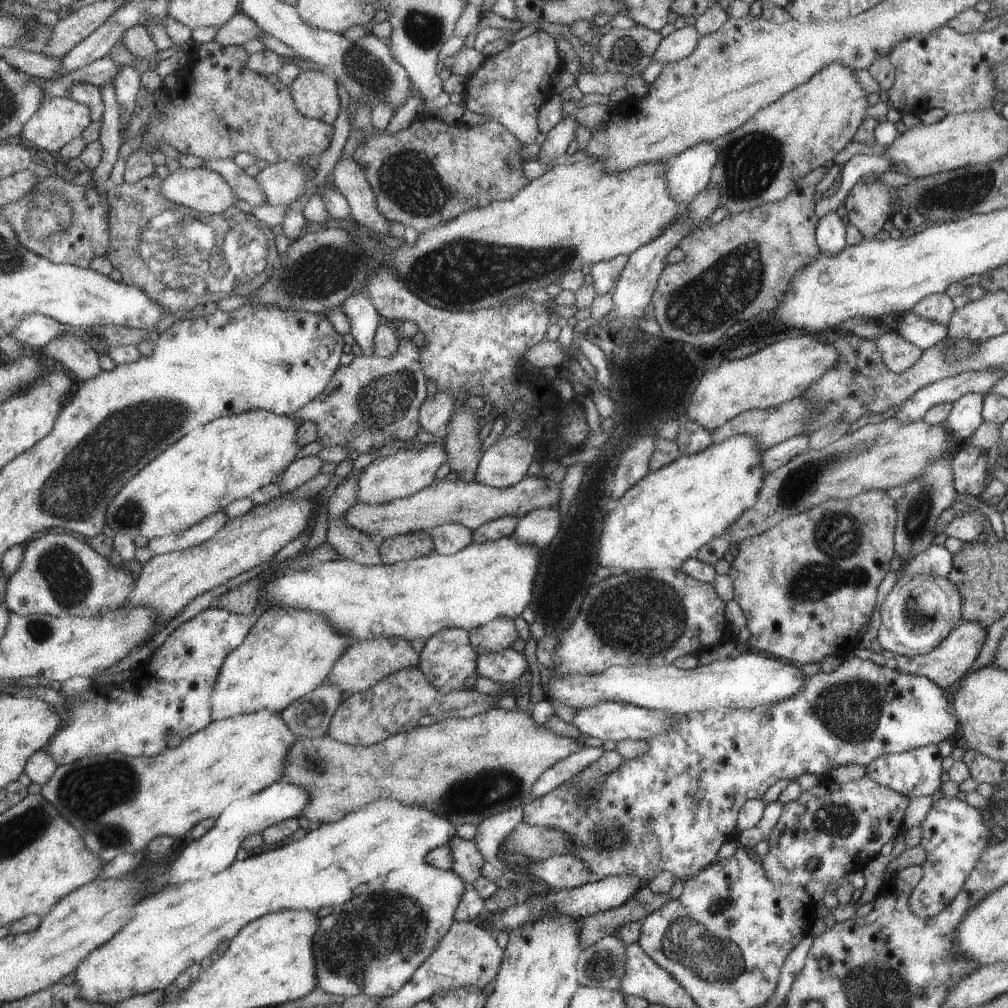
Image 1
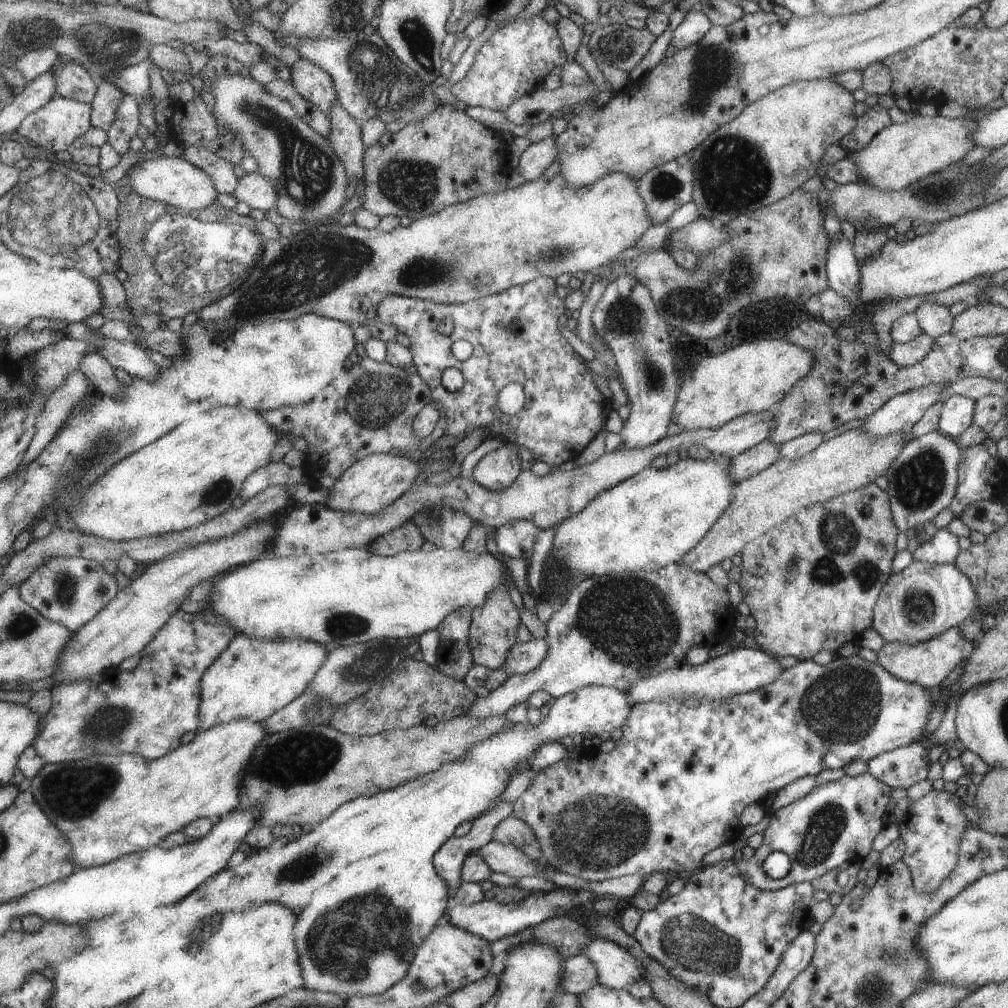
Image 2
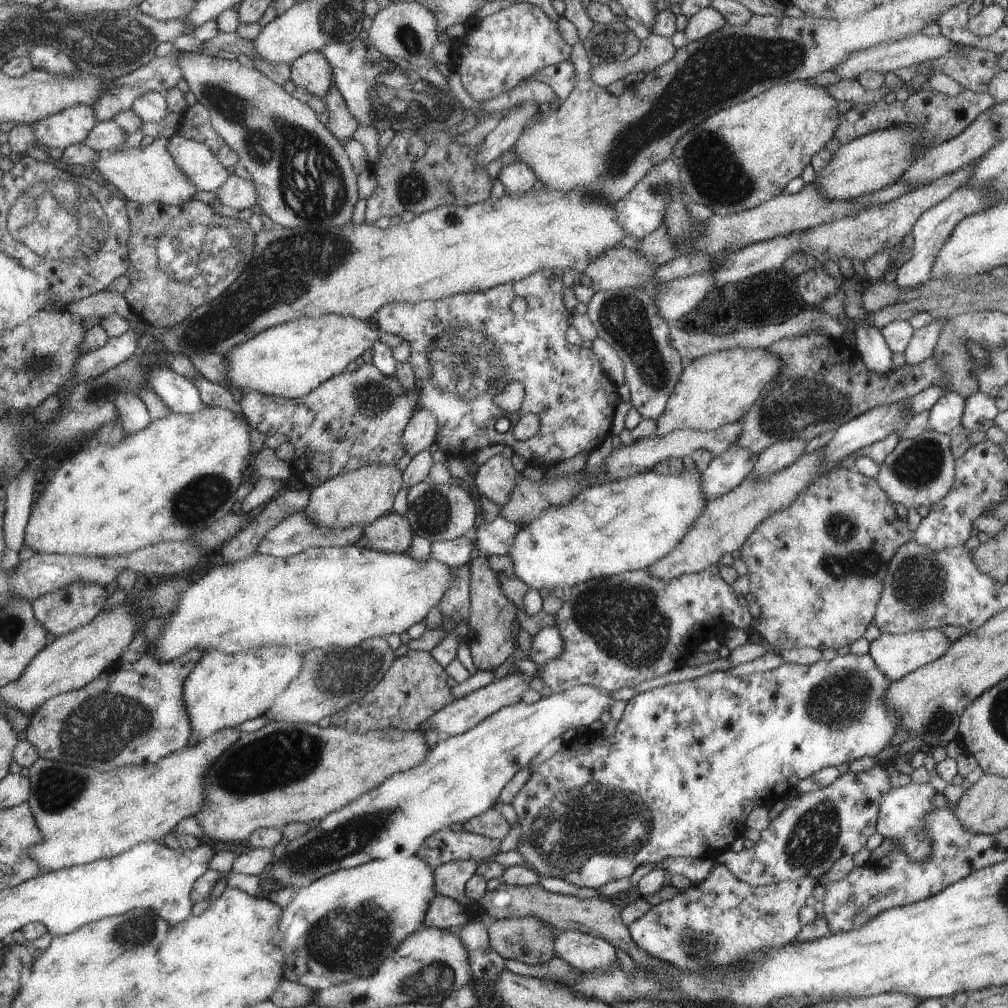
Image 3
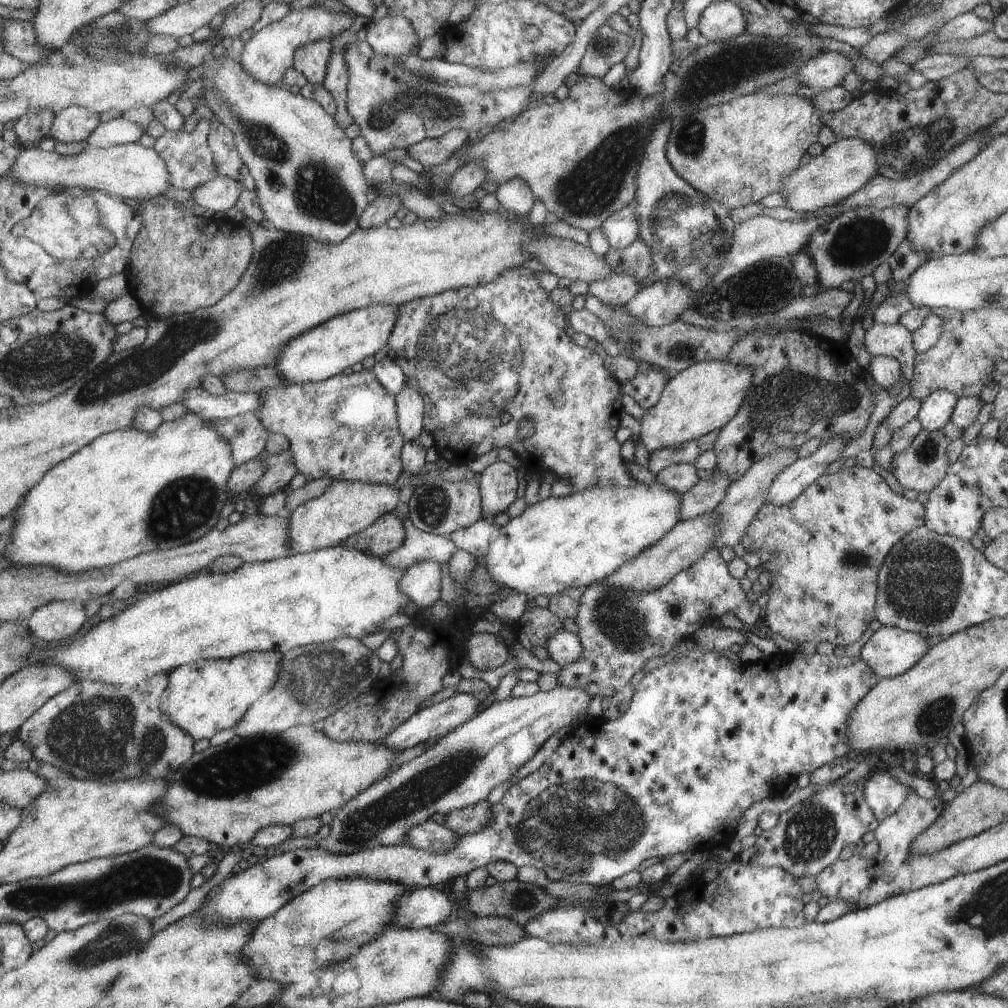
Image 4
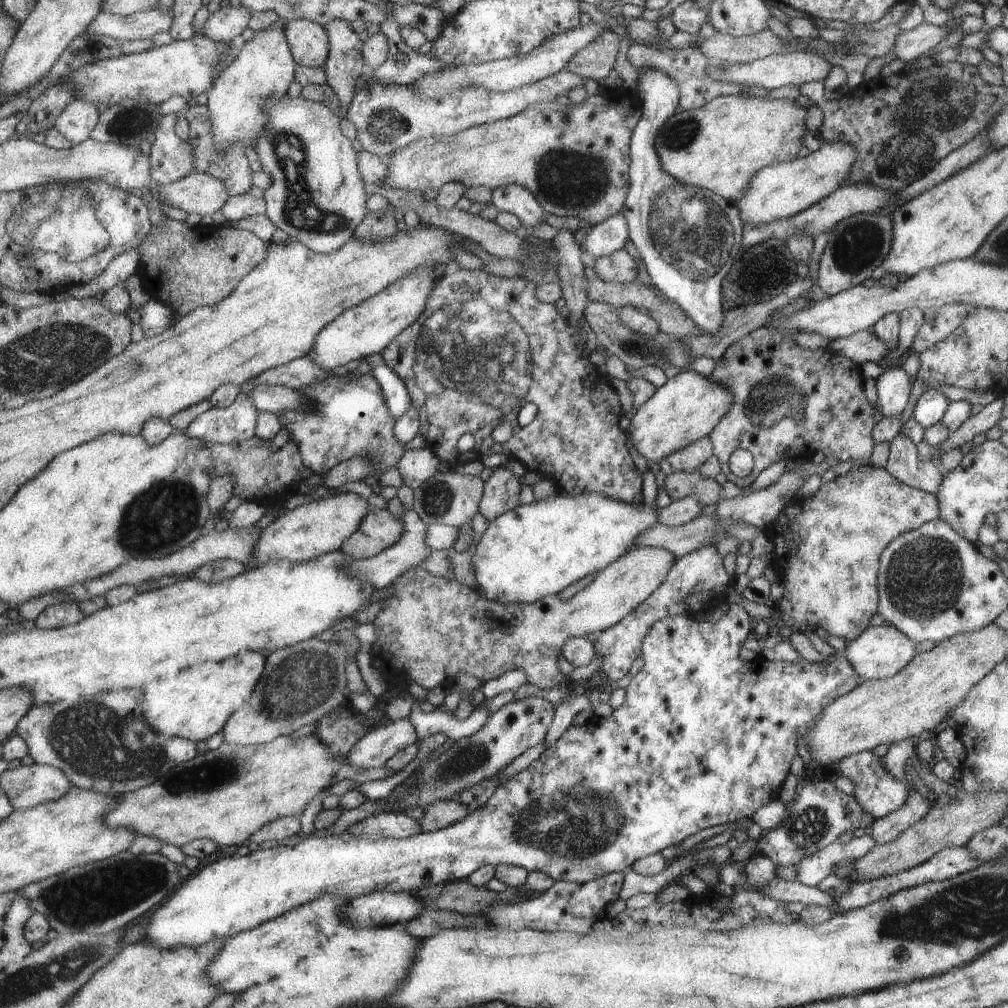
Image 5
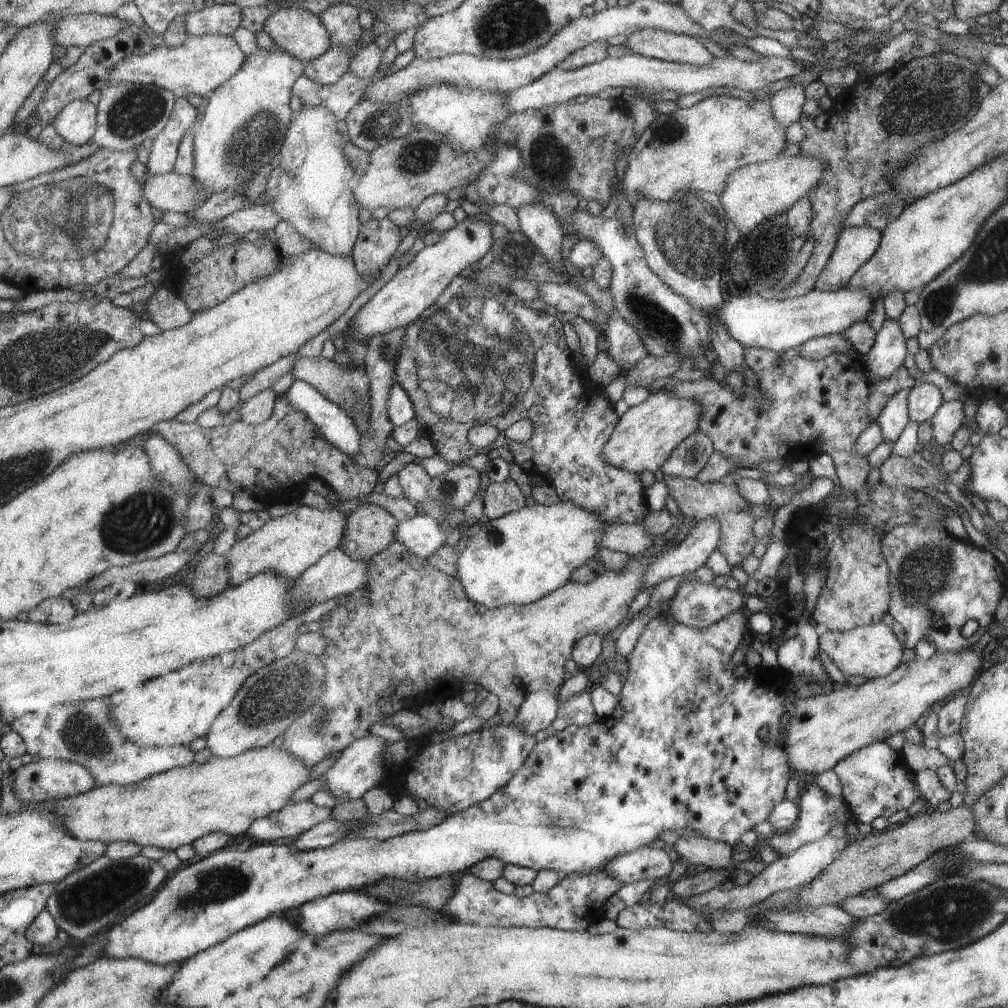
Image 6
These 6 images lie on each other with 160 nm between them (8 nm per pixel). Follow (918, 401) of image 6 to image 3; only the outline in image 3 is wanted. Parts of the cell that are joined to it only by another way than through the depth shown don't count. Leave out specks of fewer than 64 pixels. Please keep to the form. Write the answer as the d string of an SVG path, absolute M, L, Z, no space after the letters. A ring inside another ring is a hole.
M948 391L937 398L937 402L927 411L927 431L948 433L962 420L966 400L958 393Z

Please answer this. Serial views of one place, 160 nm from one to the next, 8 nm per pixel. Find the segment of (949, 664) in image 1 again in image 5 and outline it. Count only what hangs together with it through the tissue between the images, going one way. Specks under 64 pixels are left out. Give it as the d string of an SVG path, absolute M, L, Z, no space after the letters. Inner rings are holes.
M895 627L867 628L857 639L849 641L842 652L852 667L867 679L886 679L902 670L915 656L915 644L905 633Z

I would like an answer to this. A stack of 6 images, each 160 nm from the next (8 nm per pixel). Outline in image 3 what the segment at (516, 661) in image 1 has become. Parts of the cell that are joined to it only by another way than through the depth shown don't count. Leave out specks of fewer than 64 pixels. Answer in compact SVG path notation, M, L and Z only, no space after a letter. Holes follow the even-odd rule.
M557 626L539 630L532 639L528 659L537 667L545 666L563 652L563 636L559 634Z

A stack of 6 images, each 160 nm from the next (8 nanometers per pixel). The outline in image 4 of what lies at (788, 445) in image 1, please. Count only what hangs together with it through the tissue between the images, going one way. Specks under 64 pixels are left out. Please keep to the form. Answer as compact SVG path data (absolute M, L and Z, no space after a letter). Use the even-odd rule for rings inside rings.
M719 469L712 474L712 479L695 481L687 492L682 493L680 520L684 521L713 510L724 498L729 483L728 478Z

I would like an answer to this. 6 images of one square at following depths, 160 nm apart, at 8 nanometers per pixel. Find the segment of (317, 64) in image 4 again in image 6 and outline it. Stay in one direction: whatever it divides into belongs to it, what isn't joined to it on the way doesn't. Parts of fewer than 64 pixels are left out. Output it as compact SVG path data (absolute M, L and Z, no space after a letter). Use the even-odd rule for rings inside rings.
M301 7L275 9L263 22L262 30L279 49L301 62L314 60L330 48L326 26L318 15Z

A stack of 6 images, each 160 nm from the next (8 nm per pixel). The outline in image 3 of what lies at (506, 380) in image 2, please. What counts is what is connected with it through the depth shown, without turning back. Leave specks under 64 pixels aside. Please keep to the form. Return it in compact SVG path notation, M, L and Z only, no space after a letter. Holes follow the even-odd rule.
M540 269L539 271L533 272L530 276L525 276L525 278L523 278L522 280L517 280L516 282L501 284L501 285L495 286L494 288L489 288L488 290L485 290L485 291L471 292L471 293L458 293L458 294L453 294L452 296L441 298L440 300L420 301L419 303L415 303L415 304L395 302L395 304L385 304L385 306L383 306L382 308L379 308L379 310L375 313L374 320L377 324L377 327L380 330L388 334L396 335L397 337L401 339L401 341L406 341L410 346L410 354L409 354L409 358L407 362L413 370L415 387L417 390L419 390L419 394L421 394L421 398L423 399L422 404L425 406L427 410L433 413L436 418L436 427L437 427L436 443L438 445L438 450L441 451L447 458L455 458L455 459L458 458L463 460L467 456L475 455L483 447L495 445L496 443L502 443L508 446L509 448L511 448L511 450L513 450L513 454L515 453L517 457L521 458L521 460L523 460L527 466L532 466L537 469L544 469L547 467L551 467L555 464L559 464L559 462L569 460L569 458L575 456L576 454L585 455L586 457L589 456L591 454L591 450L593 450L593 448L597 448L597 446L599 446L599 442L601 442L601 440L603 440L603 438L607 436L607 432L609 432L609 428L611 428L611 418L613 418L613 408L617 406L617 402L621 402L621 397L617 396L617 386L615 386L615 384L613 384L612 381L607 382L607 376L603 374L604 371L601 370L601 366L599 366L600 363L597 362L597 358L595 358L596 355L594 353L592 354L592 350L590 348L585 348L581 345L571 346L571 344L567 344L567 342L565 342L565 338L563 338L563 336L565 336L565 330L567 330L567 324L569 324L569 322L567 322L567 316L569 316L569 312L565 310L565 306L563 306L563 302L561 302L561 296L563 296L563 290L564 290L563 286L561 286L561 283L562 283L561 280L558 279L553 274L551 269ZM515 298L523 298L523 300L525 301L526 308L525 308L525 312L523 312L522 315L515 315L510 310L511 302L513 302ZM509 382L519 382L519 384L523 386L523 394L524 394L523 401L521 402L521 407L519 408L519 410L517 410L517 412L505 412L505 410L501 410L499 406L493 406L493 402L491 402L491 398L493 398L495 394L499 394L499 392L501 392L501 388L503 388L503 384L509 384ZM526 413L533 413L535 414L535 416L537 416L537 418L539 419L539 425L540 425L539 430L537 430L537 434L535 434L534 437L531 437L525 441L517 441L515 440L513 436L513 432L511 428L513 428L513 426L517 423L519 418L521 418L521 416L523 416ZM501 417L504 417L508 421L510 421L511 428L507 430L507 432L505 432L504 434L498 434L494 430L495 420Z

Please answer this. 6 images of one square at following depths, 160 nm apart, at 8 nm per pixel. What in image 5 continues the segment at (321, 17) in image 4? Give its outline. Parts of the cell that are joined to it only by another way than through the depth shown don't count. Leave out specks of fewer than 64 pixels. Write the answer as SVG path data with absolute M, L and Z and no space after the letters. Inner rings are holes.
M278 18L267 28L257 31L253 38L245 40L238 50L235 62L218 76L216 83L207 92L207 105L214 122L212 131L219 150L239 141L246 148L245 156L252 157L252 142L266 125L264 102L269 97L278 99L285 95L288 84L294 80L297 64L290 51L287 36L284 35L287 24L285 19Z

